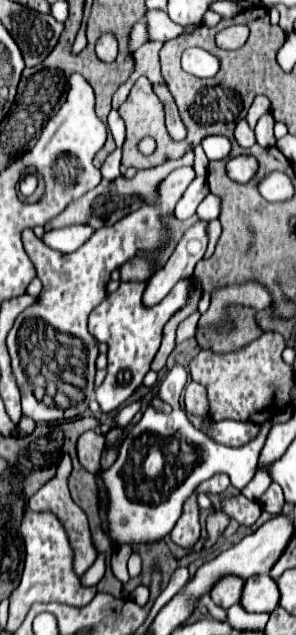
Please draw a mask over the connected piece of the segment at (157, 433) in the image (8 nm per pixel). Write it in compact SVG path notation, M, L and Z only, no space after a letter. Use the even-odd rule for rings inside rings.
M146 410L138 424L132 426L130 434L122 442L118 460L102 472L102 480L108 490L108 527L112 544L132 544L132 542L154 542L170 534L178 518L182 516L182 506L188 496L210 476L224 472L230 476L232 486L242 490L256 474L256 464L260 450L264 446L266 434L274 422L266 422L262 436L240 448L230 448L216 444L206 434L196 430L182 410L164 414L158 410ZM172 440L184 440L192 448L200 448L200 454L186 454L186 458L166 458L166 448Z

